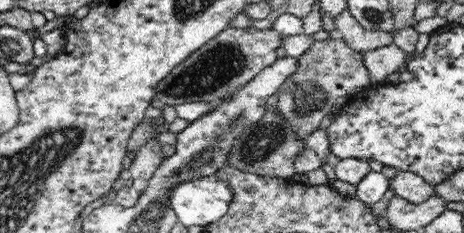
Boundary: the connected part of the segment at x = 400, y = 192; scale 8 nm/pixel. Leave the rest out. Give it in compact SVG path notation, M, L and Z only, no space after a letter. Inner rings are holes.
M398 171L397 175L389 180L390 189L394 190L395 195L406 199L410 203L421 203L427 198L434 196L434 185L426 182L423 176L410 171Z

